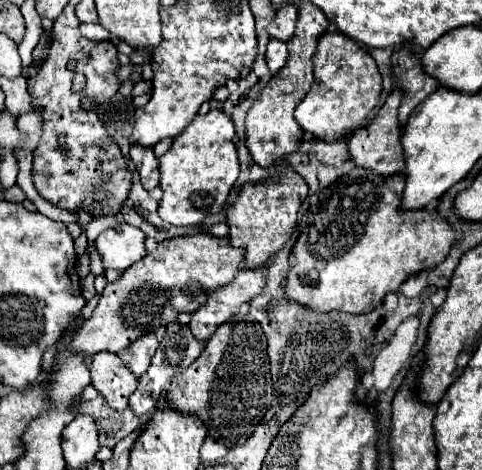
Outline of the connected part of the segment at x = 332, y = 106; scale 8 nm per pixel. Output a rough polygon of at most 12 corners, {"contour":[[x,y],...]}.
{"contour":[[326,32],[314,84],[296,106],[302,130],[340,142],[380,100],[374,58]]}

